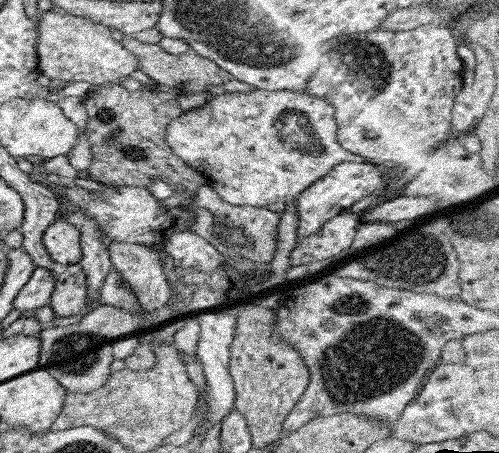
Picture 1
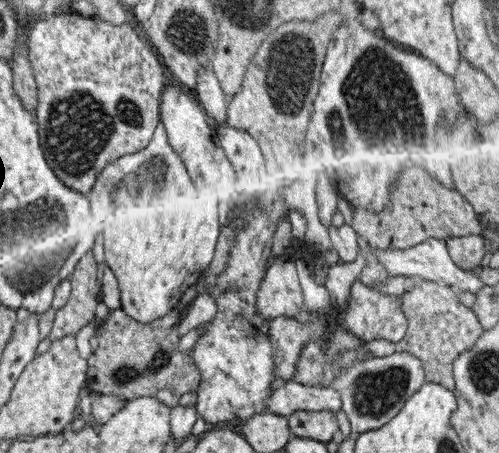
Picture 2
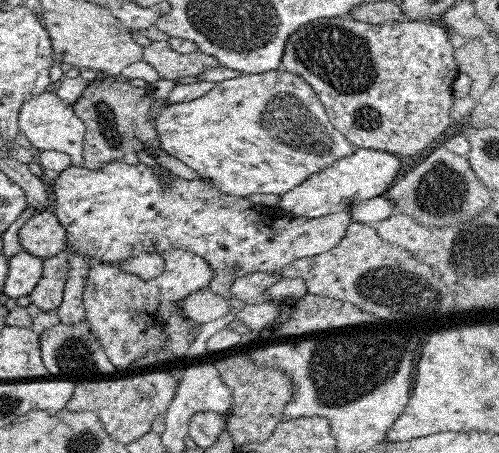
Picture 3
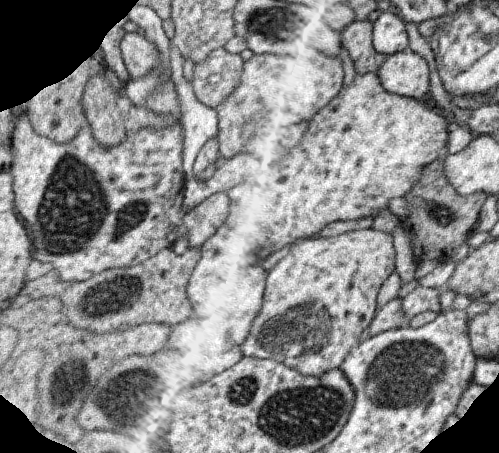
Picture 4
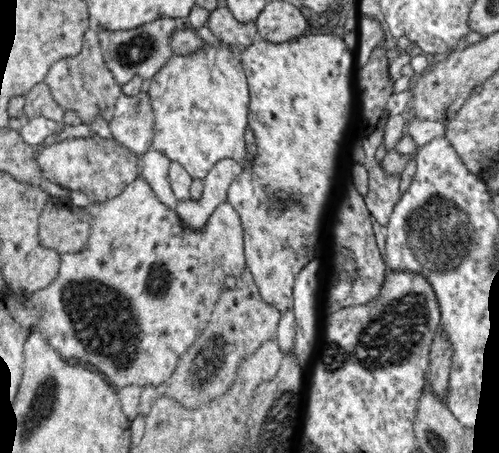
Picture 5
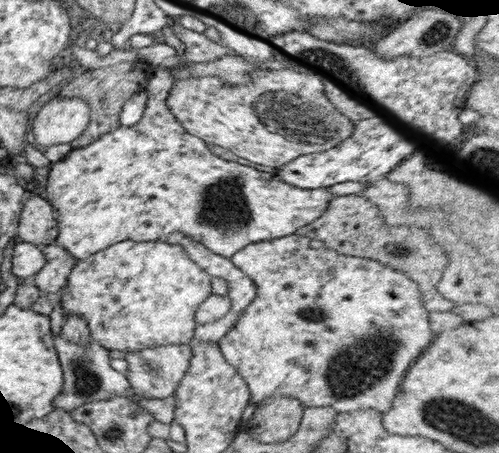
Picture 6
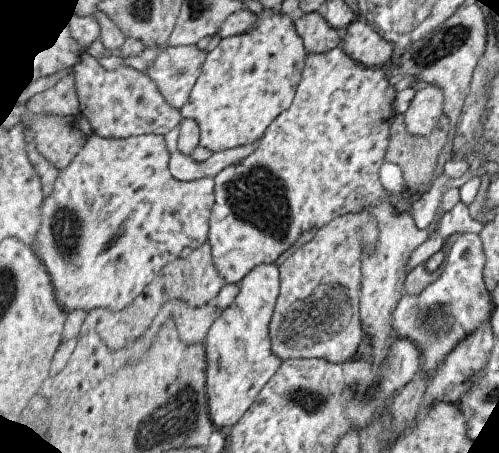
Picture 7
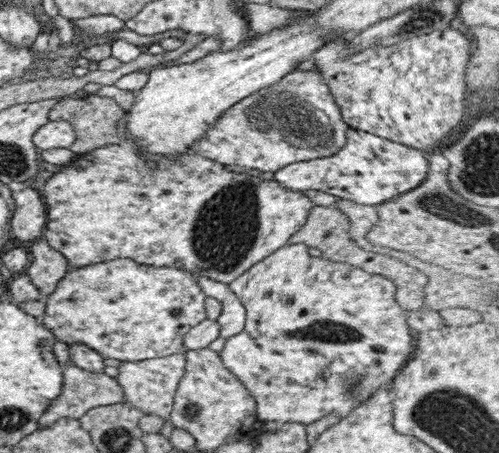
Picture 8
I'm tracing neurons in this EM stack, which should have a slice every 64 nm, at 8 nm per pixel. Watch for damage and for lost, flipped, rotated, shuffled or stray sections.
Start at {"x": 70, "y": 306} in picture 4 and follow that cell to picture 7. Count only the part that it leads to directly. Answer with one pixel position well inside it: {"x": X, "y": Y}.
{"x": 194, "y": 277}

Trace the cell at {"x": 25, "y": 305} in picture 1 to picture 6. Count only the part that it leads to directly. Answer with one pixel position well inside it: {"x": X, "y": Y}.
{"x": 27, "y": 259}

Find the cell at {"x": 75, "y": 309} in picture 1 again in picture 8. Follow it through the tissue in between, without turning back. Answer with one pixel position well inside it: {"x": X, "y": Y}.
{"x": 49, "y": 266}

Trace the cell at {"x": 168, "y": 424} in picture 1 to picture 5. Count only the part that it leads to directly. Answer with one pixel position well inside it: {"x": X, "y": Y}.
{"x": 83, "y": 83}

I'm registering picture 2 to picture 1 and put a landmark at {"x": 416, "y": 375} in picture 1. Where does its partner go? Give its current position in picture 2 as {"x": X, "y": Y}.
{"x": 394, "y": 50}

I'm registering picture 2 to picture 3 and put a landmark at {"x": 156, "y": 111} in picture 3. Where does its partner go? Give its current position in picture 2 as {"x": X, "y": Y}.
{"x": 127, "y": 319}

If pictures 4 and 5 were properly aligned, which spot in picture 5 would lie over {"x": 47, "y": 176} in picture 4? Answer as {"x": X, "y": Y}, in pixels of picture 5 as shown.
{"x": 59, "y": 314}

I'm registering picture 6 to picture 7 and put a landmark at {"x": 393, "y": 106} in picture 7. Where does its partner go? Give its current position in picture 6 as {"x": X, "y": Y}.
{"x": 70, "y": 157}

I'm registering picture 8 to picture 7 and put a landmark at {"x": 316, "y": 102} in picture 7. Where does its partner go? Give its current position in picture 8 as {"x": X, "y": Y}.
{"x": 107, "y": 232}

